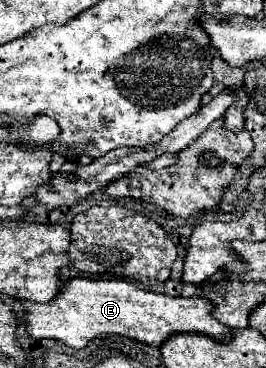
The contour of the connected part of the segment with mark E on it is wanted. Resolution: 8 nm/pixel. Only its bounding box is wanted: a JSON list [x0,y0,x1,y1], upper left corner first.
[22,278,232,350]

